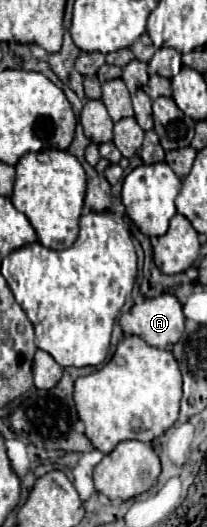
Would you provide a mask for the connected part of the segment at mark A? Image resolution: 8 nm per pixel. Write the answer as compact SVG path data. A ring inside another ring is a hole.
M161 294L135 304L119 320L123 334L143 338L155 348L171 348L183 334L185 316L173 294Z

